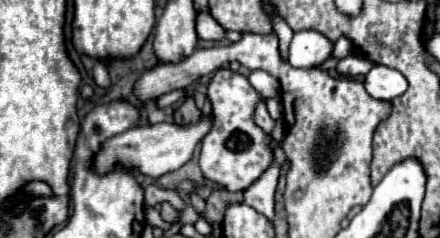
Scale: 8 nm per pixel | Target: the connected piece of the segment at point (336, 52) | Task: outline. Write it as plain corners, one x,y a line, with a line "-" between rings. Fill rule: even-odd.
340,38
336,44
334,44
334,48
332,48
332,58
346,58
348,54
352,54
352,44
350,44
350,40
348,38

